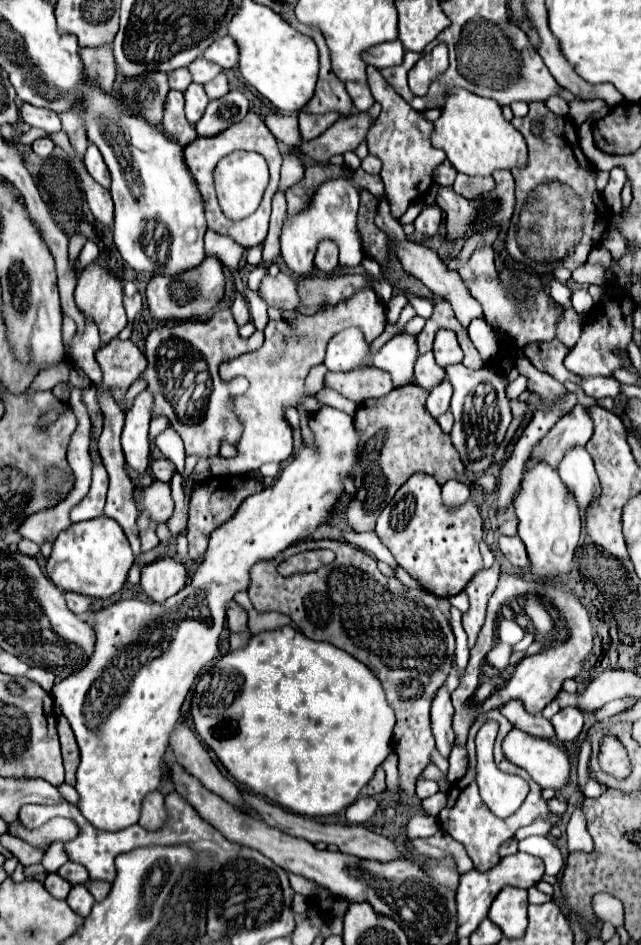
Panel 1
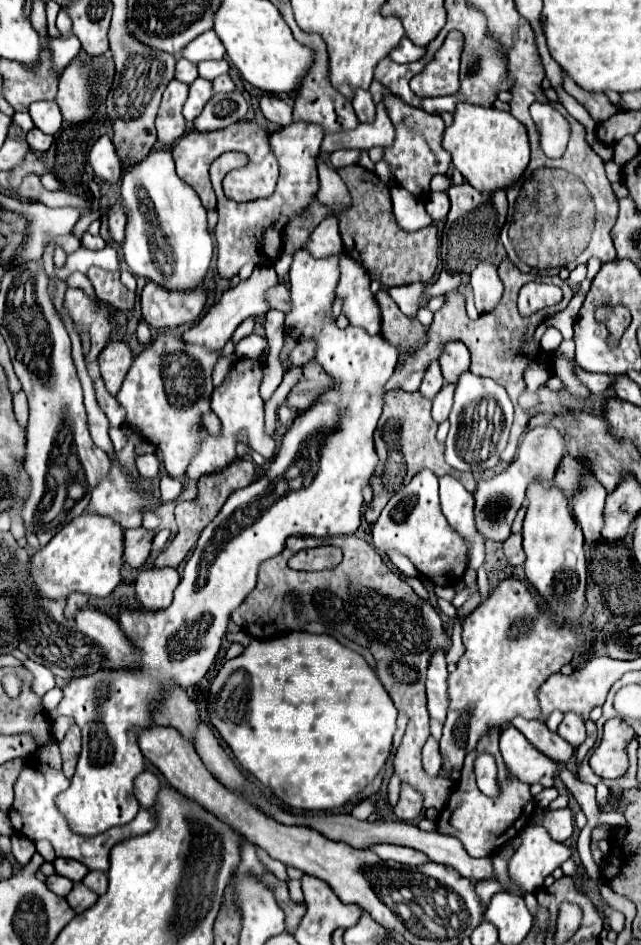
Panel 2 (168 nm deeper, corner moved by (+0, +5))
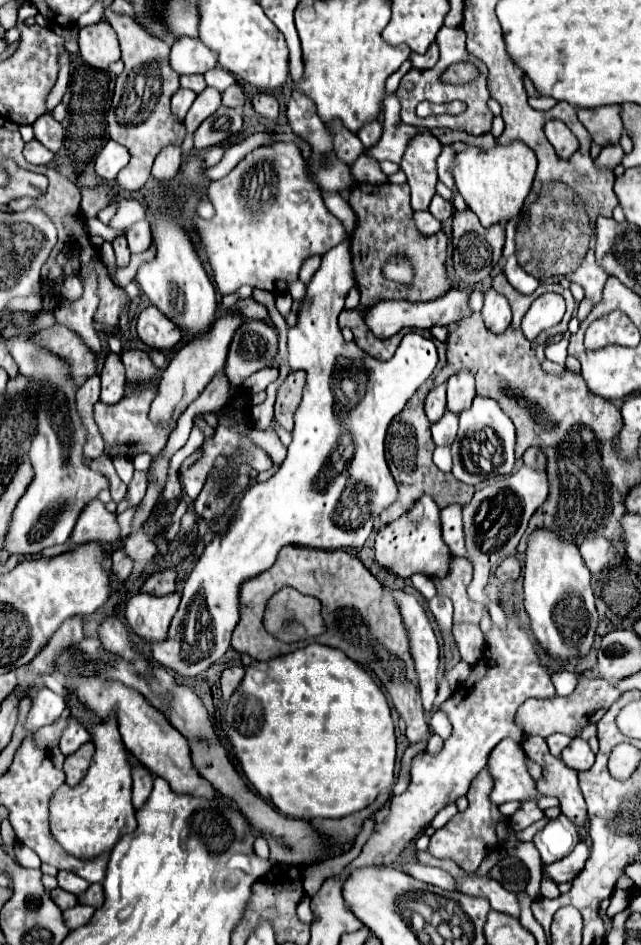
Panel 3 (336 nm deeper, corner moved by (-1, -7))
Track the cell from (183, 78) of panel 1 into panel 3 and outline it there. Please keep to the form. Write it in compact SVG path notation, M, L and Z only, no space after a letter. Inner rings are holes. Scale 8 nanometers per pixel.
M182 75L180 77L180 87L192 89L194 93L200 93L206 87L206 83L204 83L202 75Z

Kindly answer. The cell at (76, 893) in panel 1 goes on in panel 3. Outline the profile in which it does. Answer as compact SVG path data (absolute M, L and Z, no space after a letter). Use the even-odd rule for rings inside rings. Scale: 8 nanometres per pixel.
M78 903L78 905L72 907L70 911L64 911L64 921L66 921L68 929L78 929L78 927L86 925L92 915L94 915L94 907Z

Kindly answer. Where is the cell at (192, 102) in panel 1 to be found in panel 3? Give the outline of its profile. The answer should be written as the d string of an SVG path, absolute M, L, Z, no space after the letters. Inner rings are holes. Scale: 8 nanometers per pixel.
M206 87L198 97L196 101L192 103L186 119L184 119L184 127L186 127L186 137L184 137L184 143L182 143L182 151L184 155L188 155L192 149L194 149L194 141L192 141L192 135L194 131L198 129L198 125L208 119L216 109L220 107L220 93L214 91L212 87Z

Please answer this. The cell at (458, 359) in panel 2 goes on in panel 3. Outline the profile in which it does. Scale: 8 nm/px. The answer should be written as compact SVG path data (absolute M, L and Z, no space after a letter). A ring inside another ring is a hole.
M460 369L448 379L448 411L464 411L470 407L470 399L474 399L474 395L474 377L468 369Z

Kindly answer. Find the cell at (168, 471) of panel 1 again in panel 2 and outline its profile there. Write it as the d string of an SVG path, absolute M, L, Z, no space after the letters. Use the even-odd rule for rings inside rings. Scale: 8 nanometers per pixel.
M141 455L141 457L137 457L137 471L145 479L155 479L159 475L159 467L161 467L161 463L159 463L157 455Z

